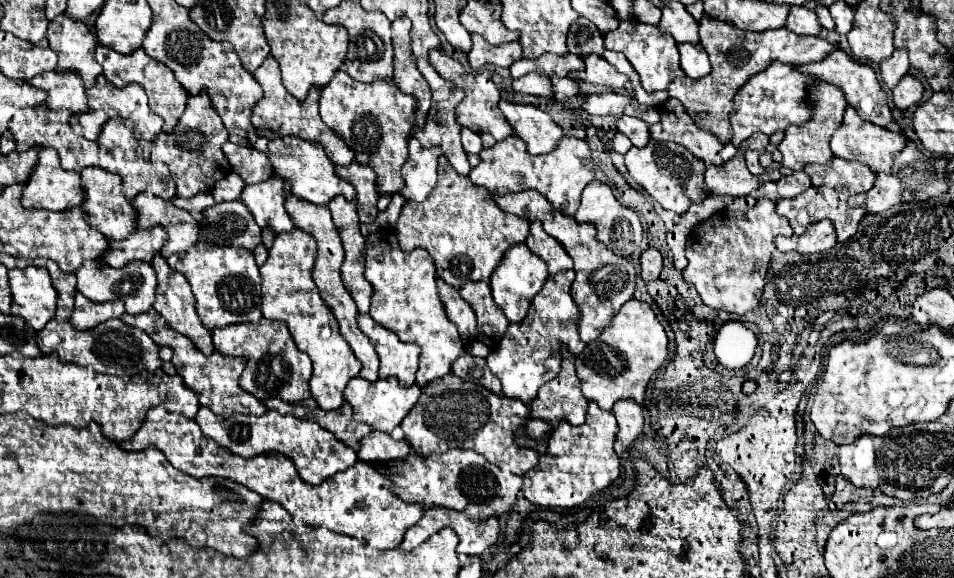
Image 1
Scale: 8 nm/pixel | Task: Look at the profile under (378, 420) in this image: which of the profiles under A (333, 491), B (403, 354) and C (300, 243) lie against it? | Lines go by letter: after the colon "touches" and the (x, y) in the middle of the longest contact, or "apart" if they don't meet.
A: apart
B: touches (397, 381)
C: touches (346, 386)

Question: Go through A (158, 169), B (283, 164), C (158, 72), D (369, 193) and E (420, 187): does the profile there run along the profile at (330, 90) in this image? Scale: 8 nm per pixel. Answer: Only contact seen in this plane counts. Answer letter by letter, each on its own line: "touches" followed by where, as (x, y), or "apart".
A: apart
B: apart
C: apart
D: touches (373, 170)
E: touches (404, 164)

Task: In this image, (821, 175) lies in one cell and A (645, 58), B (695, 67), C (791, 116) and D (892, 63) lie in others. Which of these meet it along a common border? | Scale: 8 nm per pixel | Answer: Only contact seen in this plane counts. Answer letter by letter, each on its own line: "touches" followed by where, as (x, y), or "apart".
A: apart
B: apart
C: apart
D: apart

